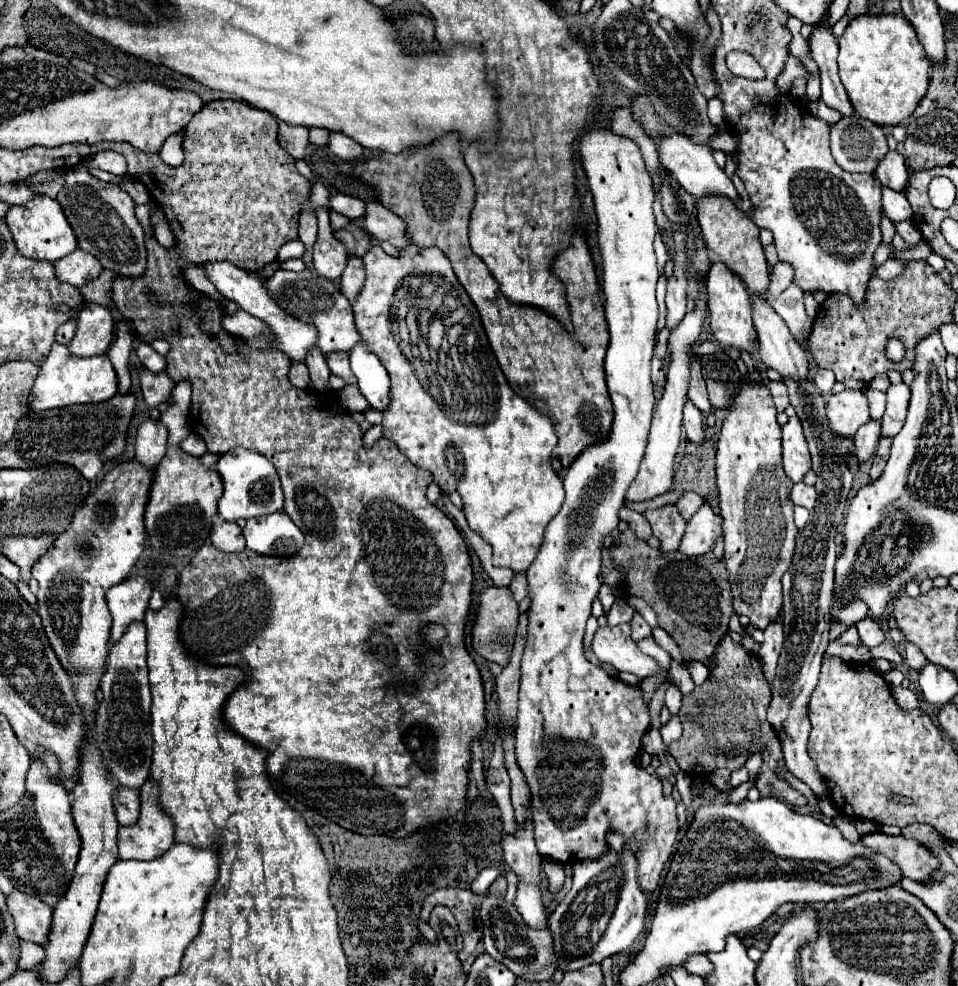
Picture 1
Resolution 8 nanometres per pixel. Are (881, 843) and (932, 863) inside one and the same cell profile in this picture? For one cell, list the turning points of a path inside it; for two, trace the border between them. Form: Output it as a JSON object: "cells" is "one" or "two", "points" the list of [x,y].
{"cells":"one","points":[[907,851],[920,863]]}

